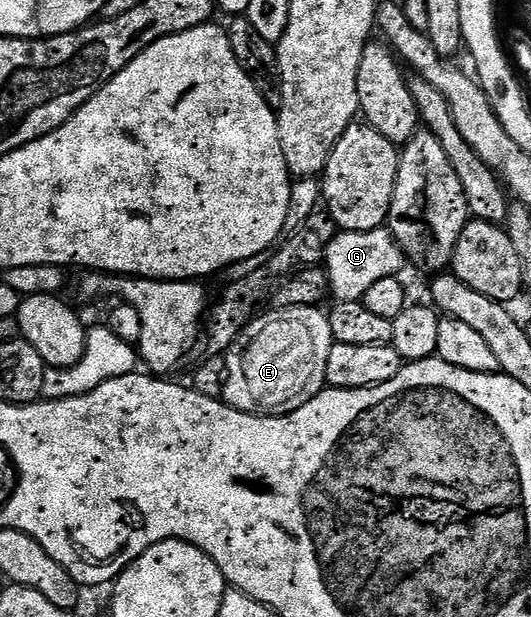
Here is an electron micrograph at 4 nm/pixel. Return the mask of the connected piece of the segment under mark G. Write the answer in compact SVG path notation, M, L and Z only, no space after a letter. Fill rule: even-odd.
M386 226L372 231L339 231L333 245L329 245L325 260L332 296L340 303L360 302L365 297L365 289L381 281L381 277L398 276L404 265L407 258Z

